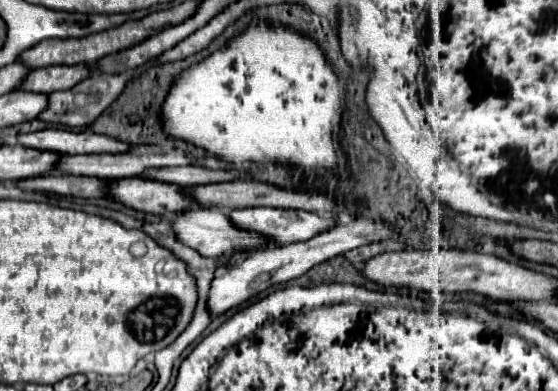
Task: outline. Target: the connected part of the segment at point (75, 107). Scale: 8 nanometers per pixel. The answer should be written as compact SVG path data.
M94 73L92 77L86 77L86 81L80 81L78 85L74 85L72 89L50 93L48 107L38 115L38 119L46 121L46 123L66 125L66 127L86 127L122 93L122 89L130 77L132 77L130 73L122 73L122 75Z

